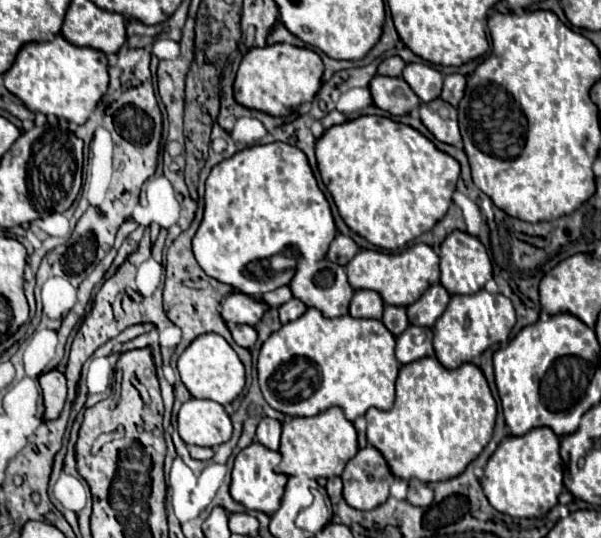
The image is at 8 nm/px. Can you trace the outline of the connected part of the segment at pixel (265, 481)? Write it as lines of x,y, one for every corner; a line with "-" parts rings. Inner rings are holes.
251,442
235,458
233,478
231,478
231,496
237,502
241,502
247,510
261,510
265,514
273,514
281,504
281,496
287,484
287,476
277,472
279,462
281,462
279,452
265,448
261,442

